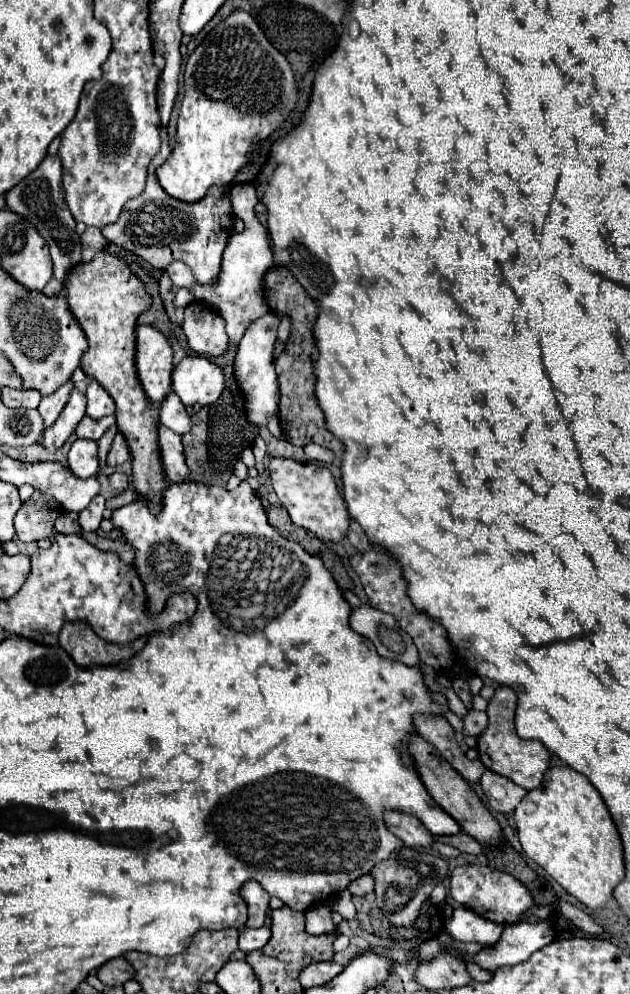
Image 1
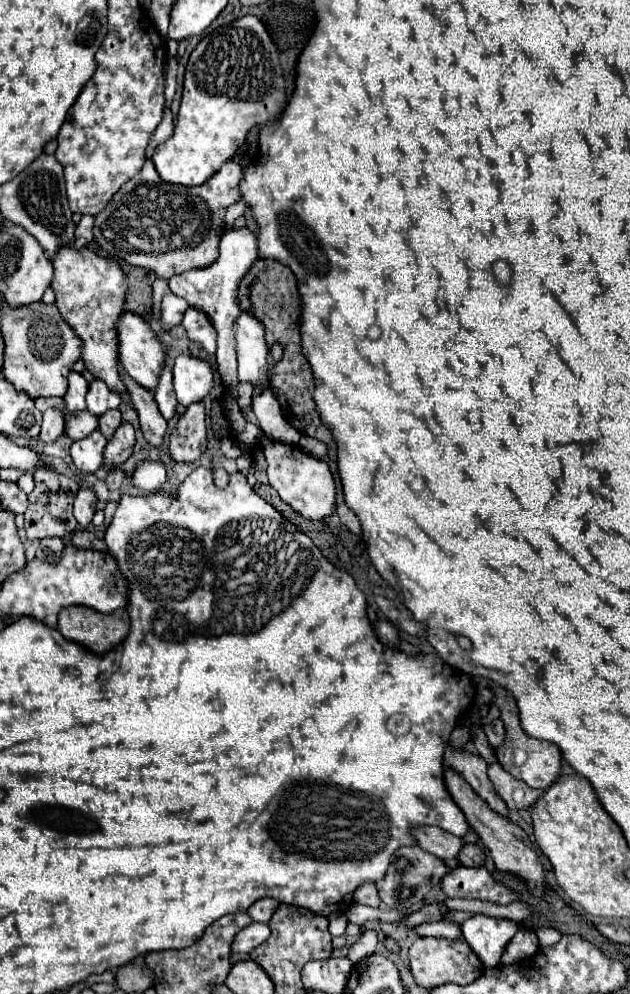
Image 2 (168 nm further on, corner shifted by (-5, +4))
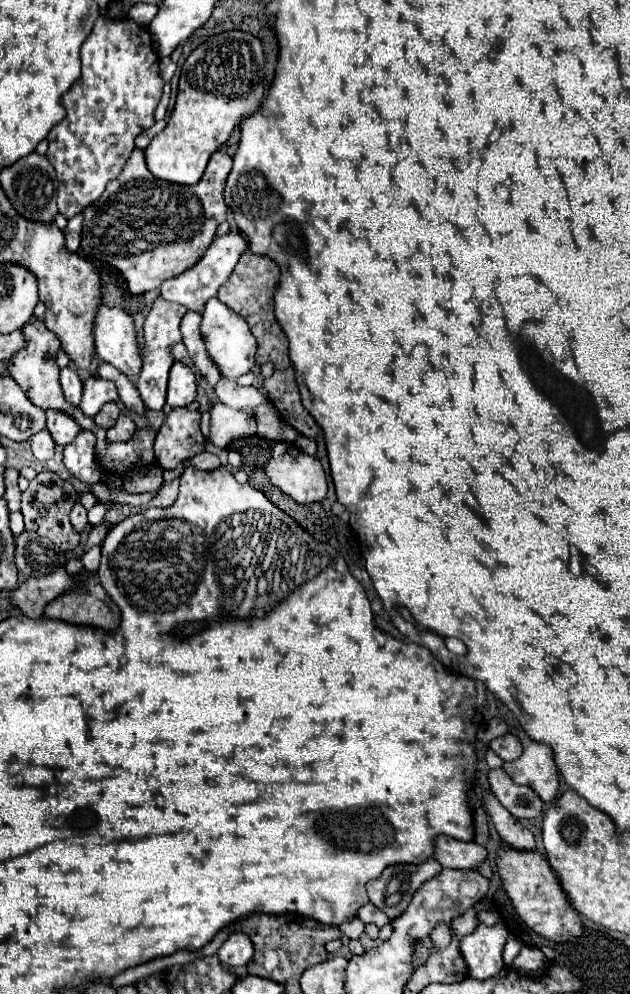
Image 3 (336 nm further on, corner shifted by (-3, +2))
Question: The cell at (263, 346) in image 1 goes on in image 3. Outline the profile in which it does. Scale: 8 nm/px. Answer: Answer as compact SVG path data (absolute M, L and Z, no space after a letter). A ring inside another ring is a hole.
M217 298L209 300L203 312L203 322L201 322L201 334L207 346L207 352L213 356L213 360L219 366L219 372L227 378L239 378L241 374L251 372L255 366L255 352L257 352L257 342L255 336L251 334L247 322L235 314L231 308L227 308L223 302Z

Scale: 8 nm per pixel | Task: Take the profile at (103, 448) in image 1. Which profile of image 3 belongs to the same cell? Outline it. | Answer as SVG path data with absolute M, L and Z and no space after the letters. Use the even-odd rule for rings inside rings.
M109 402L109 404L105 404L105 408L101 408L101 412L95 416L95 424L101 426L101 428L105 428L105 430L109 430L109 428L115 426L117 418L119 418L119 408L117 408L115 402Z

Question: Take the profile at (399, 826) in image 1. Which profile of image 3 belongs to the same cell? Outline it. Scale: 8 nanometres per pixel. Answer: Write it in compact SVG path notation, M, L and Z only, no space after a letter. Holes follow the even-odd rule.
M439 834L433 842L433 856L445 868L475 868L479 862L487 858L487 850L475 842L461 842L451 836Z

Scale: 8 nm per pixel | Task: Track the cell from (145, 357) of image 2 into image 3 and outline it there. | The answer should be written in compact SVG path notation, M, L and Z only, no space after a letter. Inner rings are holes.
M101 306L95 320L97 356L113 364L133 382L141 374L141 348L133 318L121 308Z

